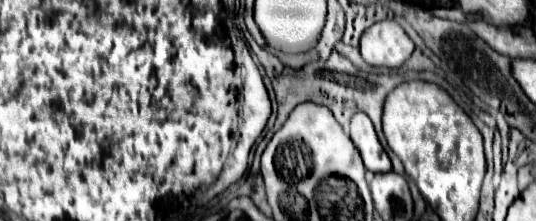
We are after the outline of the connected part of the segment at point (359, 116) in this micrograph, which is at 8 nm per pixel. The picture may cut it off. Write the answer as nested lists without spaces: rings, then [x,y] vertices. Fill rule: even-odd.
[[[360,111],[350,119],[350,137],[352,137],[354,145],[360,149],[368,171],[386,173],[392,169],[390,159],[388,159],[386,151],[382,149],[378,137],[376,137],[374,125],[366,113]]]

